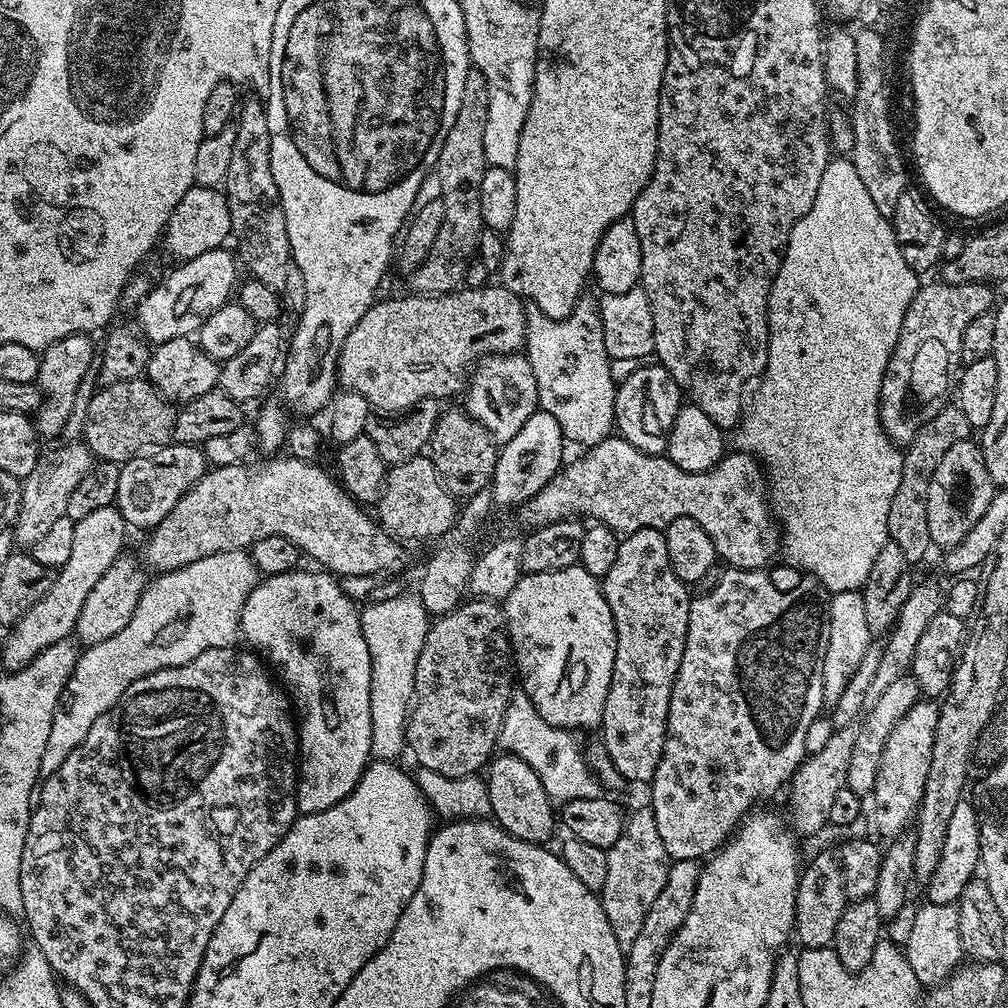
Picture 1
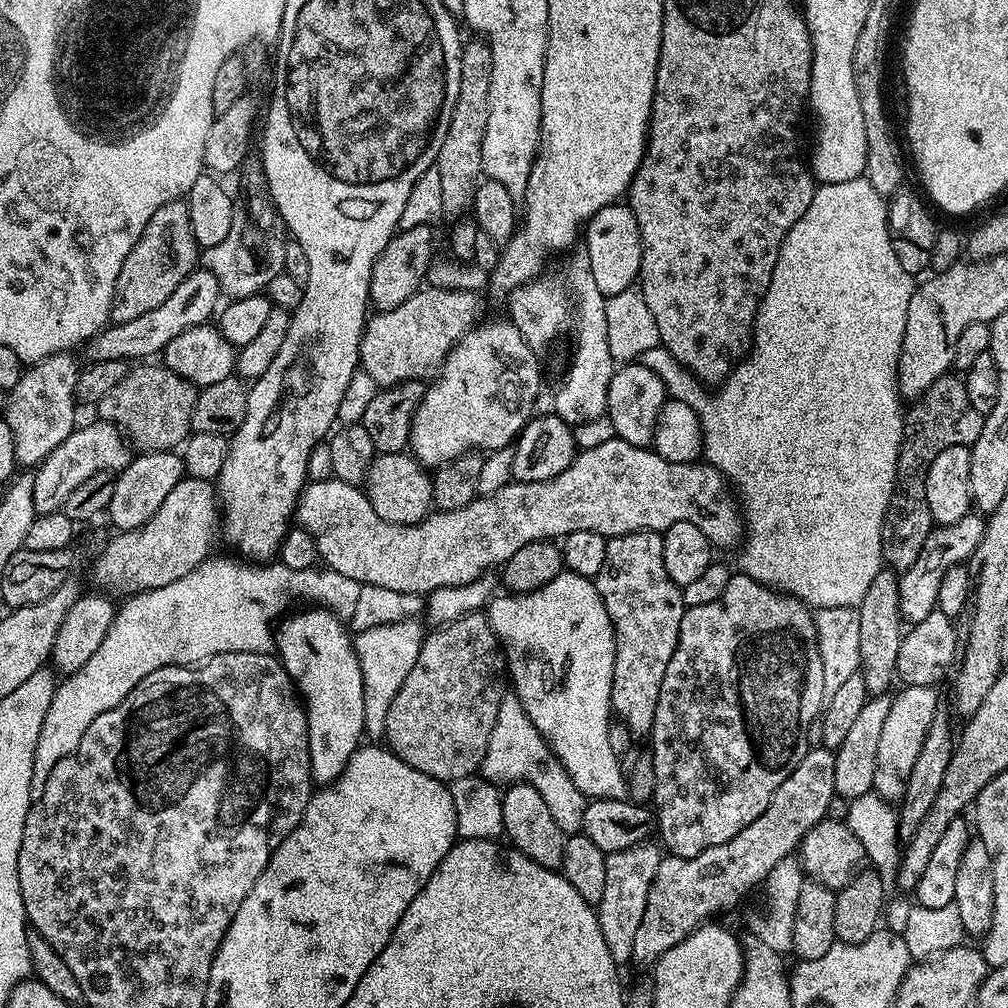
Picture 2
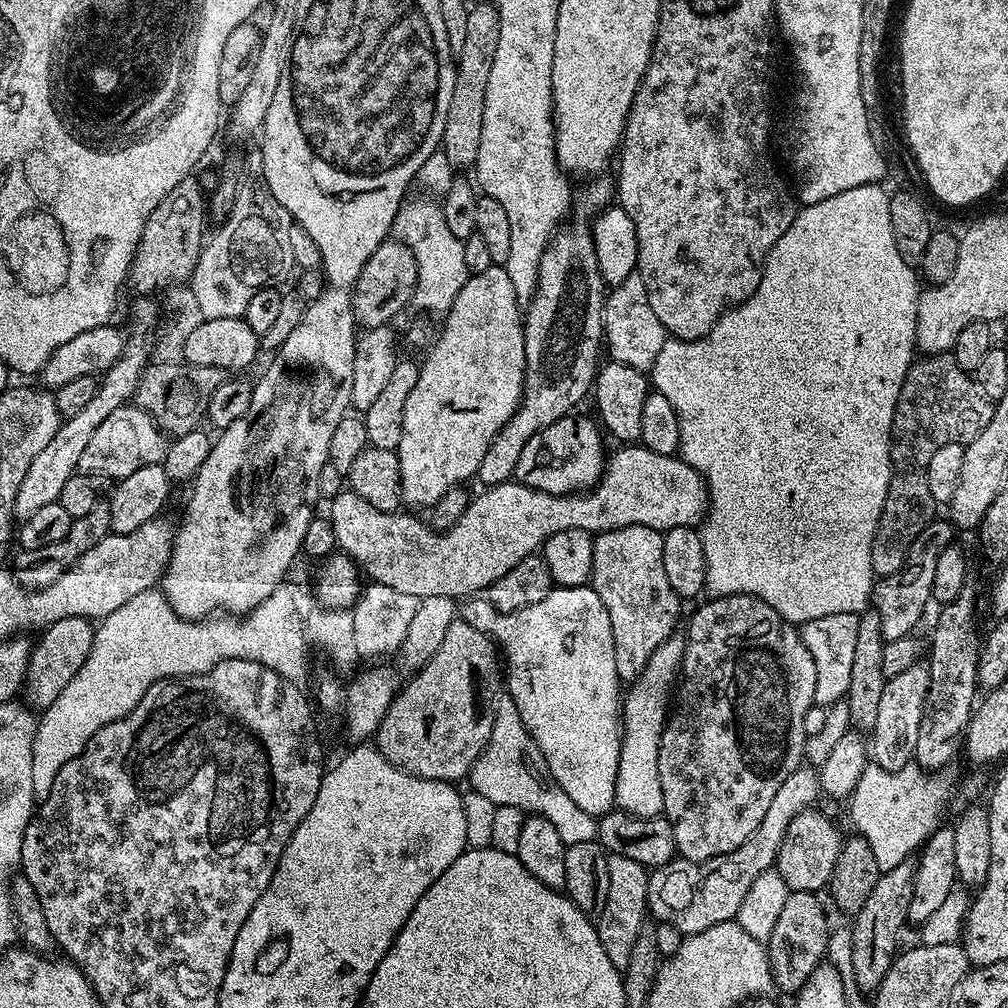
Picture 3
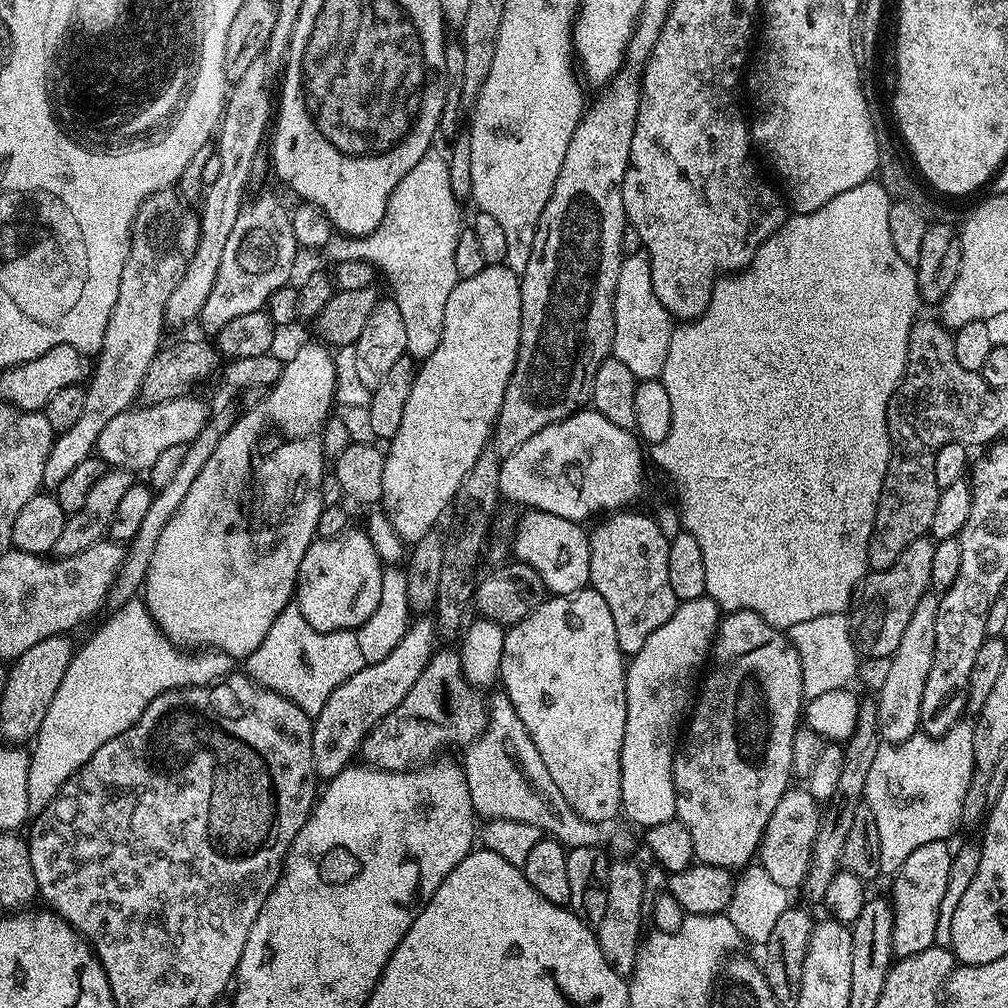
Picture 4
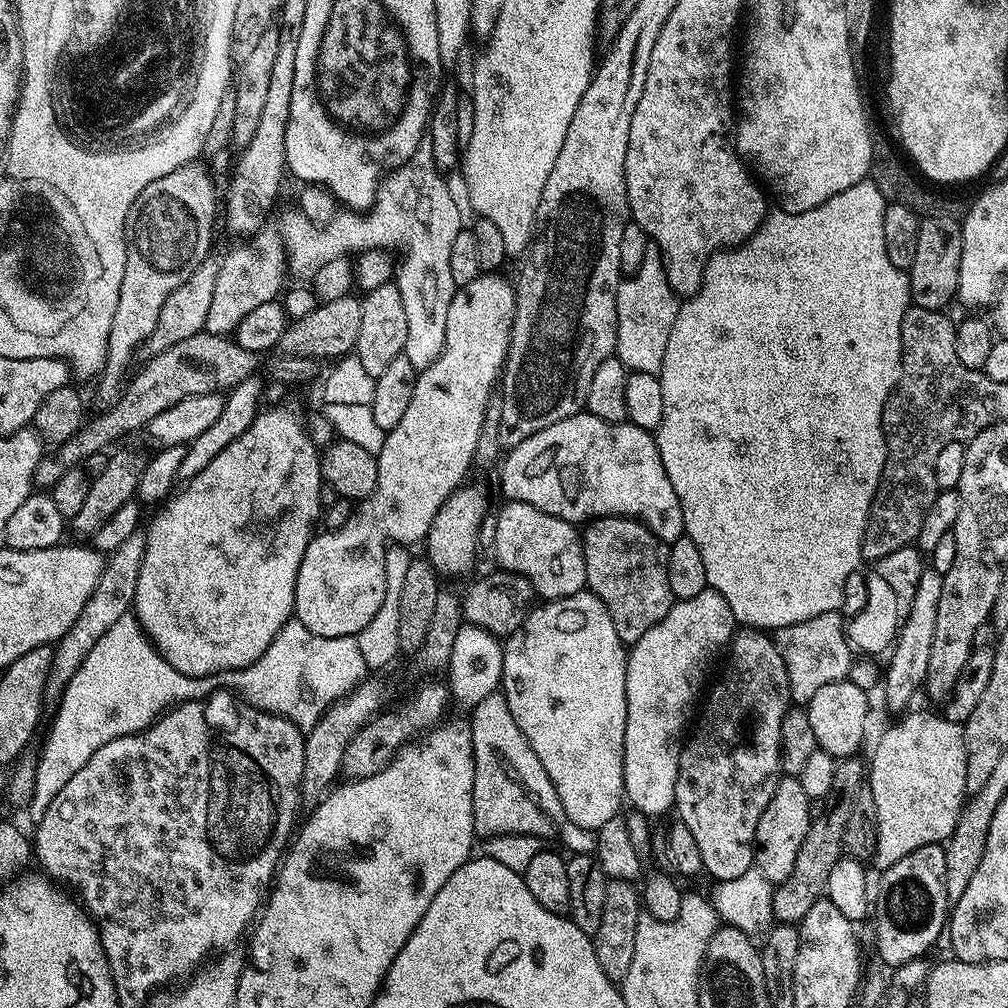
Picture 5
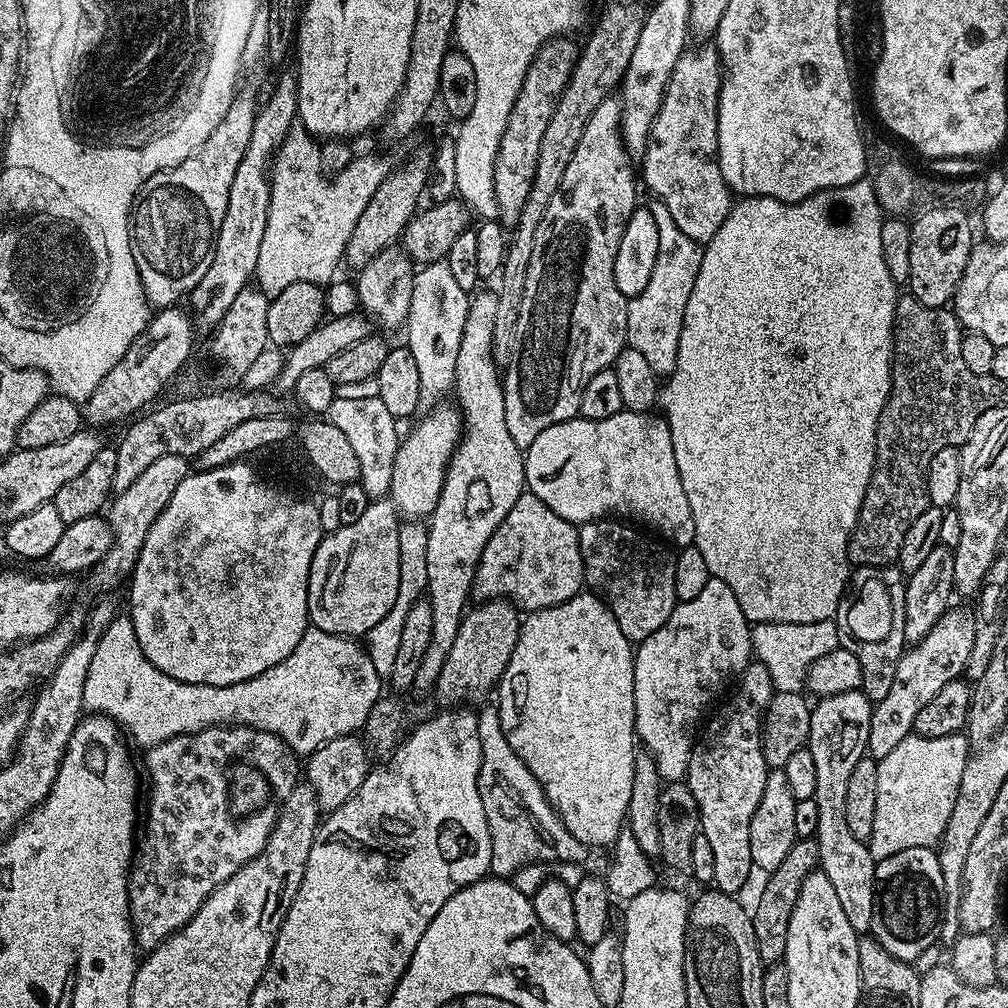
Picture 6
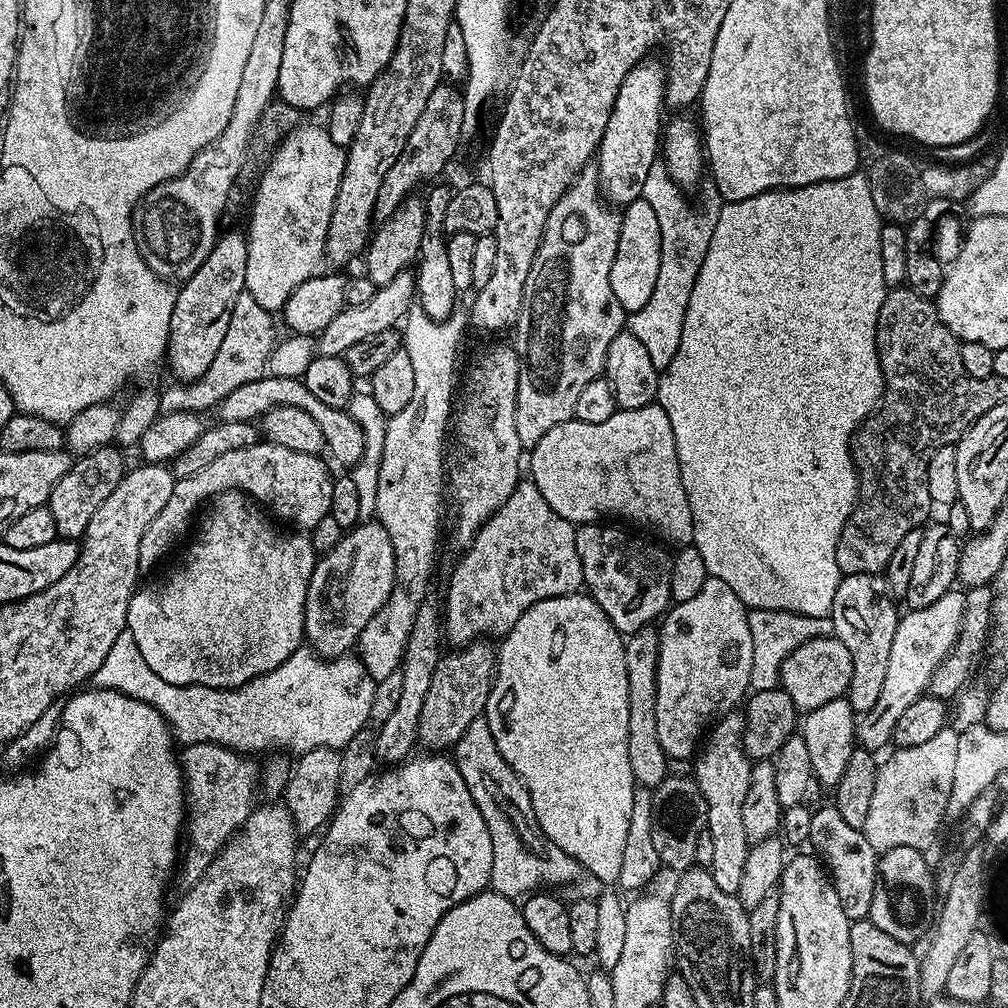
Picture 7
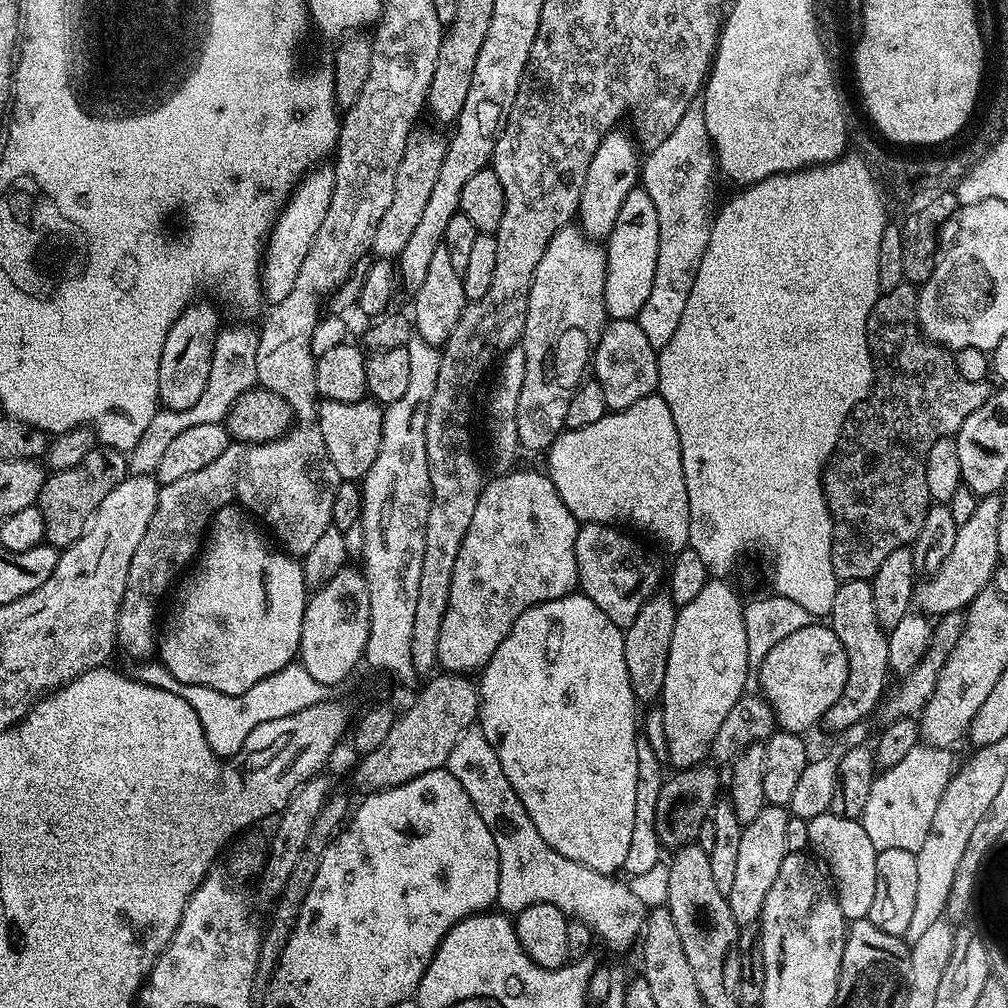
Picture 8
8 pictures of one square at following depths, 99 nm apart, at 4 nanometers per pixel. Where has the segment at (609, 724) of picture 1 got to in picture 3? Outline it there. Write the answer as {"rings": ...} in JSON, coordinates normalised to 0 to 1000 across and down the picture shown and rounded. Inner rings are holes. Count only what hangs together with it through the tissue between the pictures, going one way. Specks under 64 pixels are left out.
{"rings":[[[617,522],[613,526],[596,528],[589,535],[589,562],[587,563],[586,583],[597,593],[601,609],[605,609],[605,625],[609,625],[609,661],[616,676],[629,677],[637,669],[645,649],[661,637],[661,633],[672,626],[671,614],[675,611],[676,592],[661,574],[657,562],[658,531],[645,522]]]}

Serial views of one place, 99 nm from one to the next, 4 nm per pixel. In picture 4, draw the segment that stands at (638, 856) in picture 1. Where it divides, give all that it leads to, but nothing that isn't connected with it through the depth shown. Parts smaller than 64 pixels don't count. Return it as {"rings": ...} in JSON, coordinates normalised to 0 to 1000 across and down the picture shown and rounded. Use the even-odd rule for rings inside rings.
{"rings":[[[611,851],[603,858],[603,869],[600,871],[601,883],[601,908],[598,909],[595,918],[589,922],[591,933],[595,936],[597,950],[605,954],[605,958],[613,967],[626,969],[631,948],[635,944],[637,924],[640,920],[636,908],[637,883],[641,879],[639,865],[627,853]]]}

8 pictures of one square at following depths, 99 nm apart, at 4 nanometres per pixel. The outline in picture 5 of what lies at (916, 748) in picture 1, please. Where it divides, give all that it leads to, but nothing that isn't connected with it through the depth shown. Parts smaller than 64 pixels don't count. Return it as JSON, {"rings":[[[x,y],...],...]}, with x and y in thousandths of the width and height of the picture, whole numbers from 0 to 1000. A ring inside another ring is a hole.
{"rings":[[[918,565],[913,570],[913,576],[907,585],[907,597],[903,597],[903,609],[893,623],[883,654],[880,656],[881,669],[879,665],[875,675],[877,694],[885,702],[897,701],[920,674],[923,641],[927,641],[927,621],[931,618],[931,597],[935,594],[936,576],[936,570],[928,565]]]}

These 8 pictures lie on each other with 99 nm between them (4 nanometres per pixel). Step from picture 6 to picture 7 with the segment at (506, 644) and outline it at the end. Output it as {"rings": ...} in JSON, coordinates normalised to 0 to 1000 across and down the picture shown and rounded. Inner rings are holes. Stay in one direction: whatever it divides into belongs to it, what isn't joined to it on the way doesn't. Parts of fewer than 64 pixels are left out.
{"rings":[[[483,634],[471,635],[469,639],[462,639],[448,645],[448,648],[438,650],[435,661],[431,661],[431,673],[427,673],[427,685],[423,685],[423,696],[419,696],[419,712],[415,712],[416,737],[422,738],[425,744],[448,744],[452,737],[462,728],[462,720],[466,716],[477,713],[484,689],[488,684],[488,676],[492,670],[492,648]]]}

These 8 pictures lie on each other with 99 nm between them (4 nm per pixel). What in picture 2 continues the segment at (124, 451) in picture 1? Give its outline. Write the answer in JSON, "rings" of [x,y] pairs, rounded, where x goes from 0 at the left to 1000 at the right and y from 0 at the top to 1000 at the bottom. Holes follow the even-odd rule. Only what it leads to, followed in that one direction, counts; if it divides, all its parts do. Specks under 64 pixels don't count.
{"rings":[[[139,359],[128,364],[125,375],[99,397],[97,413],[114,421],[128,441],[140,449],[169,448],[178,445],[190,429],[195,388],[194,382],[185,379],[185,375],[173,371],[162,360]]]}

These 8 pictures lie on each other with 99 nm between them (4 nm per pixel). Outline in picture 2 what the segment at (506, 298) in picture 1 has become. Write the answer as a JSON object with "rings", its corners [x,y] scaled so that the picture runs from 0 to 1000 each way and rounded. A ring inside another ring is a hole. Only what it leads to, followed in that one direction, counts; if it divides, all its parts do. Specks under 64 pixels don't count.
{"rings":[[[421,284],[403,296],[399,304],[373,310],[361,322],[356,364],[378,386],[404,377],[424,378],[432,374],[448,344],[479,314],[476,313],[480,306],[474,295],[472,290]]]}

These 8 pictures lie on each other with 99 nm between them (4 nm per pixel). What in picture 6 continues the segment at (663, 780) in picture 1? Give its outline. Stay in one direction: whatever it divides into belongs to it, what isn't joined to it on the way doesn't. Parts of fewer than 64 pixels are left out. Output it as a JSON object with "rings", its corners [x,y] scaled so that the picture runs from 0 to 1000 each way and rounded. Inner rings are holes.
{"rings":[[[752,657],[743,658],[733,675],[734,680],[725,684],[726,691],[717,695],[718,703],[697,719],[696,732],[687,739],[681,771],[691,797],[693,828],[704,835],[708,847],[706,877],[723,887],[734,887],[742,868],[748,865],[744,851],[744,812],[748,812],[748,804],[756,796],[756,784],[764,765],[756,748],[754,728],[758,724],[758,705],[768,689],[764,665]]]}

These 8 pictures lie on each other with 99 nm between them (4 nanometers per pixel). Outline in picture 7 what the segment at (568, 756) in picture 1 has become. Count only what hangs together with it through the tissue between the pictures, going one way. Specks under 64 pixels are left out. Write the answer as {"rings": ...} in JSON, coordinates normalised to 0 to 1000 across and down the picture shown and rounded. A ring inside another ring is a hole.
{"rings":[[[477,712],[462,720],[462,728],[458,728],[452,737],[450,753],[458,768],[458,776],[462,776],[462,784],[466,784],[482,815],[482,823],[486,823],[488,862],[484,875],[487,884],[520,891],[533,883],[543,882],[543,877],[559,879],[574,871],[577,866],[574,855],[565,851],[562,843],[554,843],[554,839],[538,827],[538,819],[534,819],[534,812],[530,812],[526,788],[514,768],[506,764],[502,752],[494,748],[494,740],[490,736],[490,728],[486,728],[483,714]]]}

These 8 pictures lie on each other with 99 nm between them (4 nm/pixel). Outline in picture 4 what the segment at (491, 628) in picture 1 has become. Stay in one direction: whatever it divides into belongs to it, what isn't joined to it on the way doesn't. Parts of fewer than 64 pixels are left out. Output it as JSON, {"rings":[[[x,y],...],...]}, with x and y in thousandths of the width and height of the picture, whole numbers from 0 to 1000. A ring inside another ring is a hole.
{"rings":[[[438,643],[430,646],[423,665],[419,665],[419,669],[415,669],[415,677],[407,681],[407,688],[403,688],[396,700],[387,704],[387,708],[383,708],[383,712],[375,715],[369,722],[369,727],[359,736],[355,750],[364,761],[376,762],[379,766],[404,766],[430,757],[438,748],[443,747],[440,746],[443,742],[459,743],[469,738],[480,726],[484,715],[481,691],[471,679],[464,678],[460,672],[455,646],[448,644],[447,647],[444,643]]]}

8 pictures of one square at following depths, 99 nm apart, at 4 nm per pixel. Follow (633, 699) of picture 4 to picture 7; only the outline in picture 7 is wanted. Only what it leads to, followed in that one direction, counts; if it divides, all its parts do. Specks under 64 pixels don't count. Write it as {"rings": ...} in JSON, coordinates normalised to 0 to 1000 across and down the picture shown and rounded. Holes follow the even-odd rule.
{"rings":[[[703,571],[700,577],[696,577],[696,585],[692,585],[692,589],[688,589],[688,593],[684,593],[683,596],[676,599],[668,598],[663,606],[659,608],[657,618],[653,623],[655,644],[653,645],[653,688],[651,689],[651,703],[653,704],[653,736],[657,736],[657,744],[664,752],[670,752],[670,750],[689,751],[696,738],[694,729],[698,725],[699,729],[714,711],[723,709],[729,703],[726,701],[730,697],[733,699],[743,689],[744,684],[742,678],[744,677],[744,661],[748,657],[748,637],[744,633],[742,608],[743,604],[738,602],[738,598],[732,593],[732,589],[728,589],[728,585],[724,585],[724,581],[720,581],[720,577],[716,577],[707,571]]]}

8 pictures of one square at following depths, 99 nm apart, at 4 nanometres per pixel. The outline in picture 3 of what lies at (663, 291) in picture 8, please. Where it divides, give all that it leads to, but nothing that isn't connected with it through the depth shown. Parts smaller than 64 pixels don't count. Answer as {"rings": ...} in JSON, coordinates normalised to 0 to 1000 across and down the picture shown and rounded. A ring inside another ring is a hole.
{"rings":[[[635,273],[621,276],[621,280],[610,283],[600,293],[599,336],[602,352],[621,363],[643,367],[653,355],[653,347],[657,347],[661,330],[649,308],[645,308],[645,296],[641,296],[641,284]]]}

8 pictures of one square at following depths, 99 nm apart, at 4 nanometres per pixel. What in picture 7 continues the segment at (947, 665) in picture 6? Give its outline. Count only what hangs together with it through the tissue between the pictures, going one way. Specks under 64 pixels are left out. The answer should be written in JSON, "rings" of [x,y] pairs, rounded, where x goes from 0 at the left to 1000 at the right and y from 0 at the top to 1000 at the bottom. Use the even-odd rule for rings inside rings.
{"rings":[[[945,583],[931,593],[924,601],[902,604],[894,610],[891,624],[887,627],[886,640],[883,641],[882,662],[879,664],[878,678],[870,699],[856,707],[849,719],[849,736],[864,746],[872,746],[884,737],[888,717],[896,705],[920,688],[923,673],[938,649],[944,647],[949,637],[957,607],[955,584]]]}

